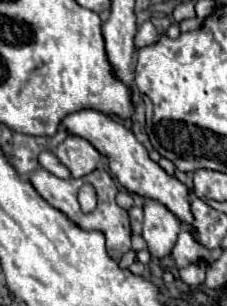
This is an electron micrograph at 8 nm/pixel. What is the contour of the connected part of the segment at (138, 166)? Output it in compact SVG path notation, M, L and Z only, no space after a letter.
M94 109L74 111L74 113L66 115L60 125L64 129L68 129L68 133L78 135L78 137L84 137L86 141L90 141L98 149L98 153L108 159L110 171L116 175L116 179L122 183L122 187L126 187L130 193L138 193L138 195L142 195L146 199L160 201L180 221L192 225L192 213L190 213L190 201L188 201L188 187L184 183L180 183L176 177L170 177L158 163L154 163L148 157L148 151L144 149L144 145L134 137L134 133L128 127L124 127L118 121L114 121L106 113L100 113L100 111L94 111Z

